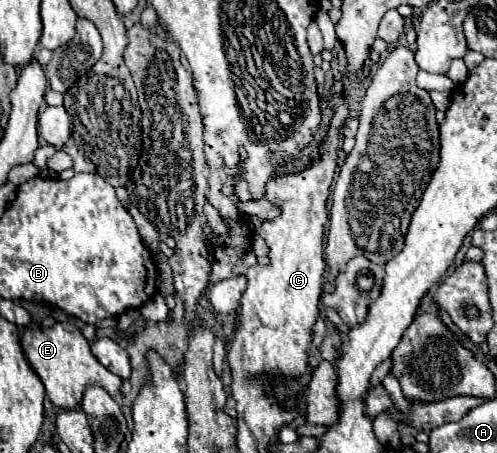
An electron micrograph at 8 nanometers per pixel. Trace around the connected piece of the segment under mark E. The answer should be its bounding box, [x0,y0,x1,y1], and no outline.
[21,322,121,410]

